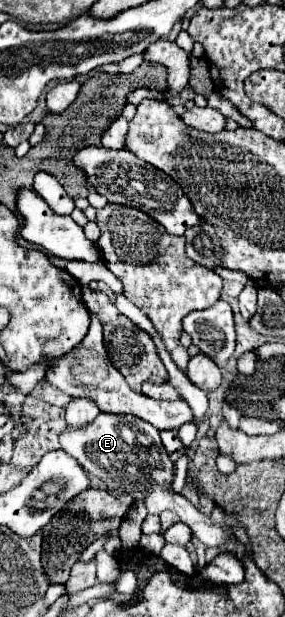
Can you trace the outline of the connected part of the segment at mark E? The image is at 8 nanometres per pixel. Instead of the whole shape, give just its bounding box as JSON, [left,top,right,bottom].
[61,412,229,548]

